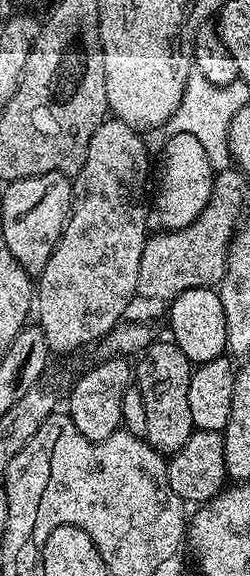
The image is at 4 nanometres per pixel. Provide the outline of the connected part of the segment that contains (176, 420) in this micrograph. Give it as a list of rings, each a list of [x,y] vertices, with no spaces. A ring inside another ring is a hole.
[[[172,341],[150,343],[140,352],[137,361],[135,386],[139,393],[143,393],[143,405],[147,409],[147,433],[143,438],[162,455],[174,455],[179,449],[183,449],[183,445],[187,445],[187,437],[191,437],[195,429],[191,421],[191,405],[187,401],[187,389],[191,389],[194,364],[190,363],[183,349],[179,349]]]

